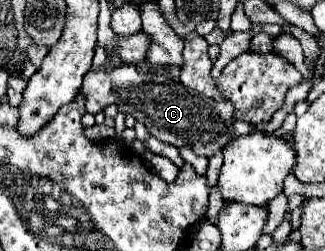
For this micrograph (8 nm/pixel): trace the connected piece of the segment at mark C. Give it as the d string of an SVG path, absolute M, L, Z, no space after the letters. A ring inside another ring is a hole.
M121 64L113 72L105 72L105 70L87 72L85 80L83 80L81 94L85 94L85 98L87 98L87 112L89 114L103 112L105 106L109 106L113 102L119 108L119 112L129 112L129 114L135 116L137 122L145 122L149 134L159 138L163 144L169 144L169 146L175 146L175 148L187 146L197 156L211 158L211 156L219 154L231 140L237 138L237 134L233 130L235 106L229 104L229 100L207 98L207 96L199 94L197 90L191 90L191 88L183 86L181 82L173 82L173 78L169 78L167 72L155 72L155 70L141 72L137 66L131 66L131 64Z

